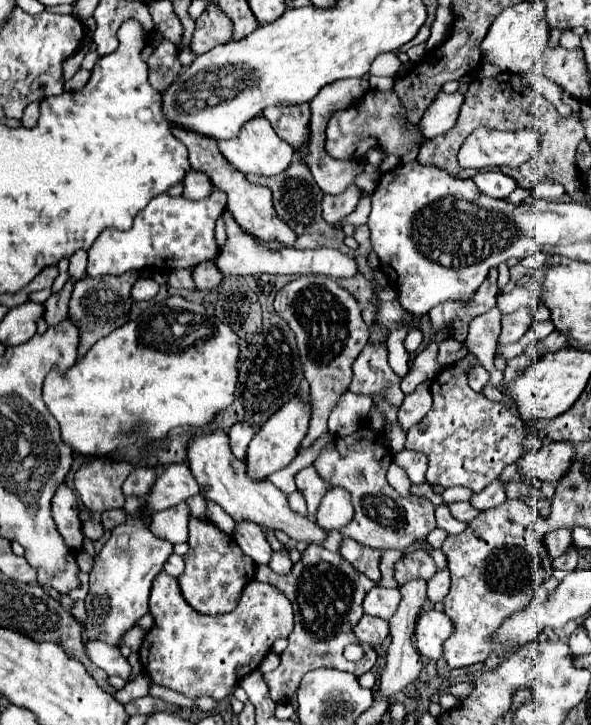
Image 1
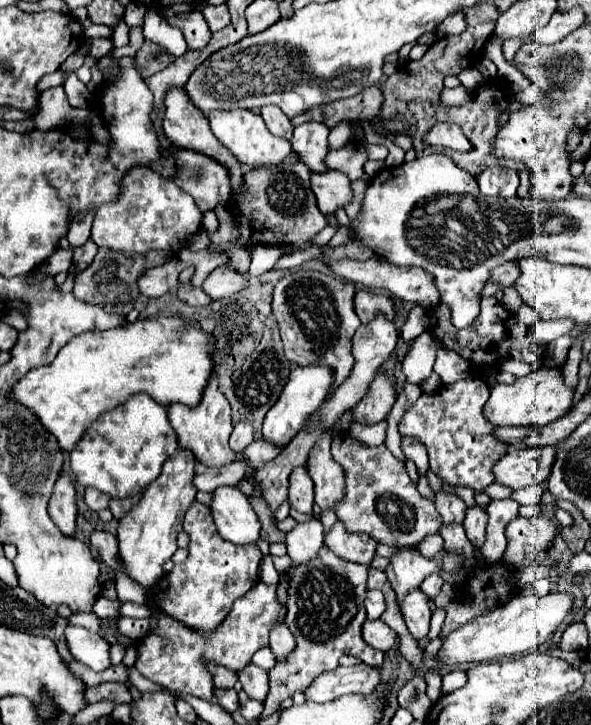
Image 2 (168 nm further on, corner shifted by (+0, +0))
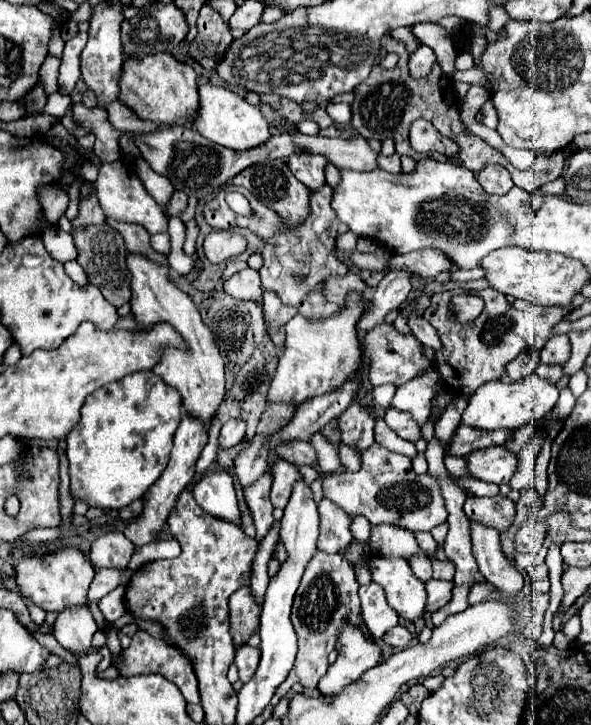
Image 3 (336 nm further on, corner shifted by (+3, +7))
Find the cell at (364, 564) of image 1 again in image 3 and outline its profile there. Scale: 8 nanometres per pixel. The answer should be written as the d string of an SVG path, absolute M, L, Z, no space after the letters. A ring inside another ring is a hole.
M327 498L319 502L319 516L321 516L321 526L319 526L317 550L323 550L327 554L343 552L353 540L349 532L351 518Z

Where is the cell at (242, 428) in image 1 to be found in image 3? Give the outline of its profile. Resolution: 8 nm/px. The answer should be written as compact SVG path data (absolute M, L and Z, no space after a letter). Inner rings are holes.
M229 418L219 434L221 448L233 448L235 444L241 444L245 438L245 422L239 418Z

